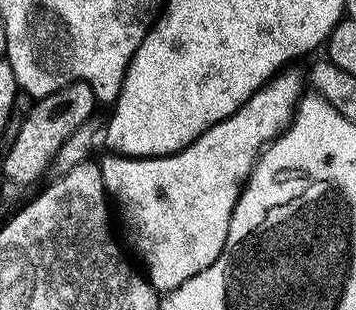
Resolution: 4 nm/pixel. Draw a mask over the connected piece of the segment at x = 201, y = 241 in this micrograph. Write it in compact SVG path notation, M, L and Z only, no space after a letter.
M283 70L272 77L259 92L248 98L248 102L244 102L244 106L240 106L240 110L236 110L220 123L213 124L181 152L174 152L170 156L149 156L146 159L106 154L106 157L100 160L107 197L116 205L117 211L118 208L122 211L122 220L134 239L134 248L146 263L145 275L159 293L165 294L178 288L188 282L188 278L212 266L212 262L220 258L224 242L228 238L230 219L246 179L258 163L262 149L277 140L289 128L298 102L304 95L303 73L301 76L298 72L289 71Z

